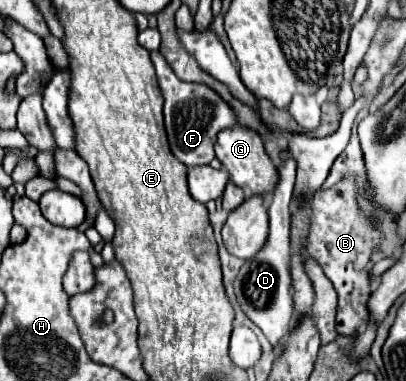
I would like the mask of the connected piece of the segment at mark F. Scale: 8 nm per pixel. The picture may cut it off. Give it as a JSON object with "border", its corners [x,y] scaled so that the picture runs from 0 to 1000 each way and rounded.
{"border":[[[372,136],[372,157],[387,184],[387,210],[392,231],[406,257],[401,299],[406,299],[406,341],[416,362],[416,383],[426,409],[451,425],[461,441],[485,436],[485,430],[515,430],[525,420],[525,378],[534,367],[534,352],[549,336],[564,336],[584,325],[574,289],[539,257],[534,241],[525,241],[505,220],[480,220],[480,215],[451,215],[431,199],[411,157],[392,136]]]}

